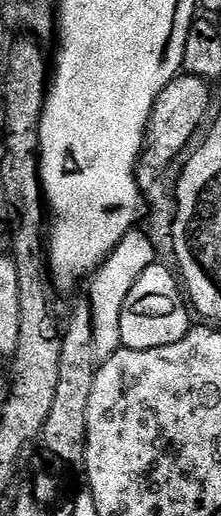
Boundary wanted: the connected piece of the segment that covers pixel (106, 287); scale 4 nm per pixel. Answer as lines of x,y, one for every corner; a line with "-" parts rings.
136,228
123,237
123,242
117,244
115,251
103,259
103,265
94,271
93,277
90,279
90,282
92,282
89,301
91,304
91,315
93,316
93,348
95,349
96,359
106,360
123,346
123,341
121,340
121,308
125,308
125,300
129,300
129,292
133,292
133,284
137,284
137,280
141,280
141,272
145,272
145,268
153,265
156,265
153,244
149,244
149,236
146,229

